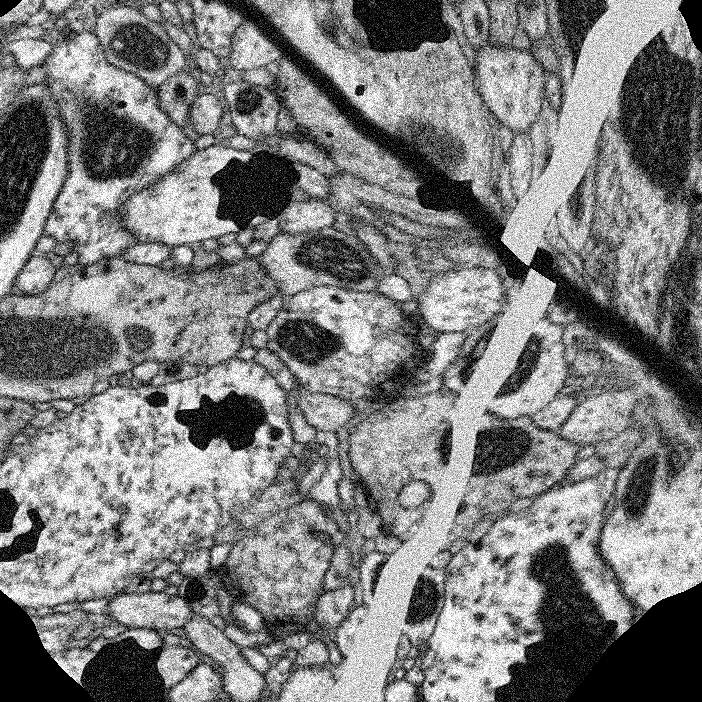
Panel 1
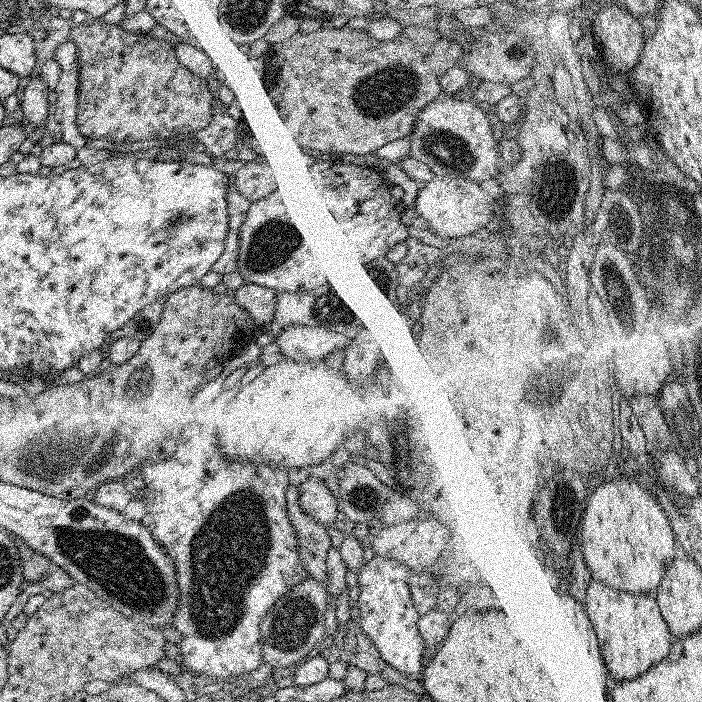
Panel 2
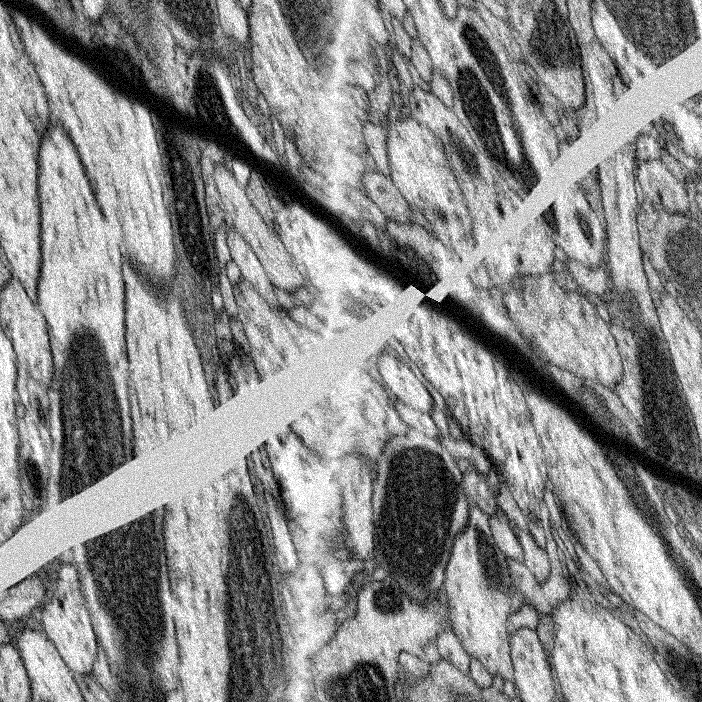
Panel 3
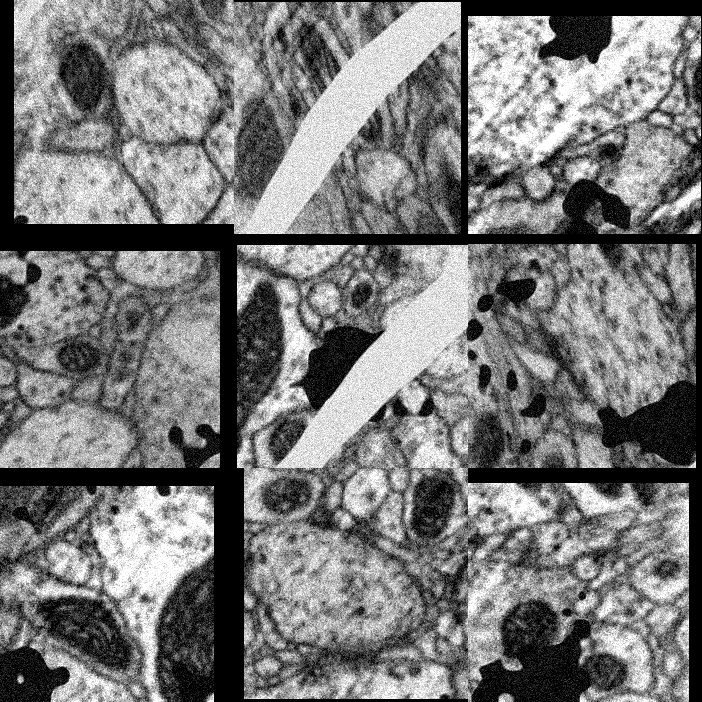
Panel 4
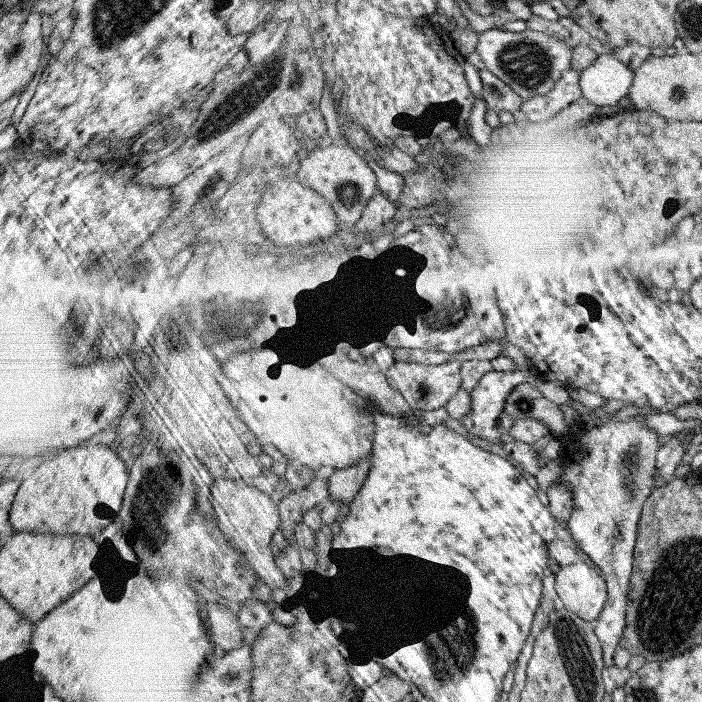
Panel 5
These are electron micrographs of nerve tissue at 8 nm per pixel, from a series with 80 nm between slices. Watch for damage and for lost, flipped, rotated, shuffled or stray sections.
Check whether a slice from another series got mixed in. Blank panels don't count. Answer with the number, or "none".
3

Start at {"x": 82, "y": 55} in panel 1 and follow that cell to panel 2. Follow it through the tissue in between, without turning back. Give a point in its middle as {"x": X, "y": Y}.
{"x": 228, "y": 531}

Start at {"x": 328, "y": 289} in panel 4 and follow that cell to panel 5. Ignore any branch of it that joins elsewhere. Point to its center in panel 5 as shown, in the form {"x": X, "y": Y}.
{"x": 342, "y": 487}

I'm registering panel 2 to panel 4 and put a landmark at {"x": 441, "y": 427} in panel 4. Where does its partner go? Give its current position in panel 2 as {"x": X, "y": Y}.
{"x": 412, "y": 604}

